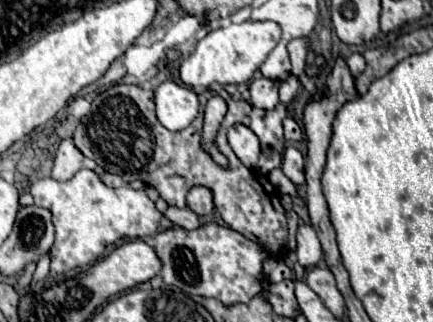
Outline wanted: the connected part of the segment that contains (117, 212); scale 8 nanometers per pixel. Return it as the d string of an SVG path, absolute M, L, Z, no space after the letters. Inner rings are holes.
M81 169L69 181L55 181L51 177L41 179L33 183L29 191L37 207L45 207L51 211L51 221L55 225L55 243L49 251L49 277L67 273L77 267L83 269L93 265L107 245L121 239L133 241L155 235L163 217L163 213L157 211L155 203L147 197L143 189L135 191L129 185L123 185L119 189L107 187L91 169Z

